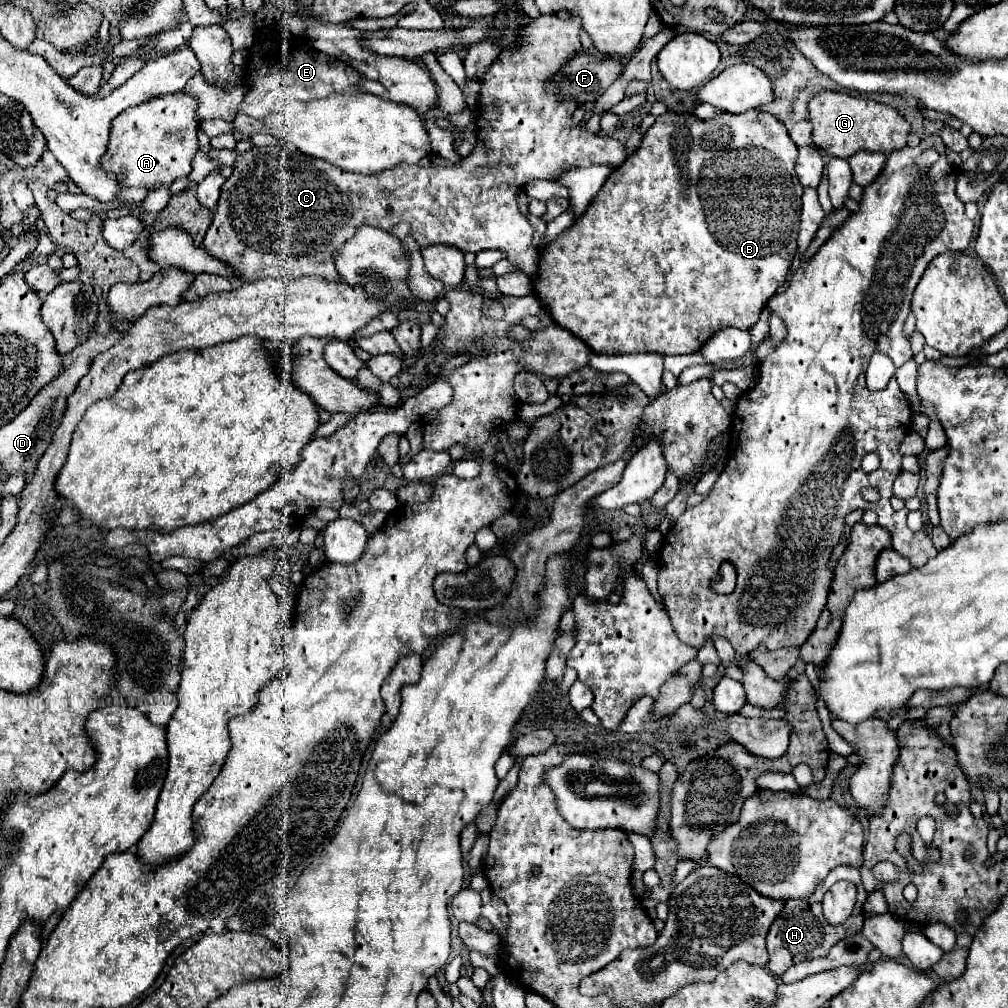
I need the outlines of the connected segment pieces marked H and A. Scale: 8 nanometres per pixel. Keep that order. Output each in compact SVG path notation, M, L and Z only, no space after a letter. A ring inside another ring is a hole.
M838 866L836 870L832 870L832 872L828 874L828 878L826 878L824 882L818 884L816 892L814 892L810 898L806 898L806 900L786 900L782 912L776 916L776 920L772 922L772 926L770 926L770 930L768 930L766 936L769 961L765 967L770 973L774 974L774 976L780 976L780 974L784 974L784 972L786 972L792 964L796 964L796 962L812 960L812 958L824 958L836 942L840 942L840 940L844 940L844 938L848 938L848 936L852 936L852 934L856 934L856 932L862 930L862 924L864 924L864 910L862 910L862 906L864 906L866 896L868 896L868 894L866 894L866 890L864 890L864 886L862 886L860 870L858 870L858 868L852 868L852 866ZM838 880L850 880L852 884L858 886L858 902L856 902L854 914L852 914L844 924L840 924L840 926L830 926L830 924L824 922L824 918L822 918L822 896L824 896L824 894L830 890L830 886L832 886L834 882L838 882Z
M186 92L156 96L144 104L124 110L112 122L108 150L104 154L102 170L116 174L120 186L142 186L154 190L156 186L170 186L192 170L192 158L198 150L196 116L198 100Z

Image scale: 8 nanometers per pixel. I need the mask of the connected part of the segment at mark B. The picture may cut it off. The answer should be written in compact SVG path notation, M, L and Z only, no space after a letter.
M748 110L748 114L720 114L710 122L698 120L694 114L674 114L666 112L656 118L654 126L648 128L642 146L626 158L620 168L614 168L606 184L600 188L596 202L576 218L568 230L560 234L556 242L550 242L540 254L540 270L532 278L534 294L548 306L552 320L580 338L596 354L636 354L636 352L656 352L662 356L672 354L692 354L702 348L702 344L712 338L720 328L732 326L740 330L750 330L766 306L766 302L784 286L792 258L796 254L796 238L800 224L800 198L802 184L794 172L798 158L798 148L790 140L782 122L772 114L760 110Z

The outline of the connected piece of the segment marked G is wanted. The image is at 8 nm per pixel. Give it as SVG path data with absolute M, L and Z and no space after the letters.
M820 92L808 104L808 118L814 124L814 146L826 150L836 158L850 158L860 150L890 154L906 146L910 122L906 122L892 106L878 104L866 98L854 98L842 92Z

